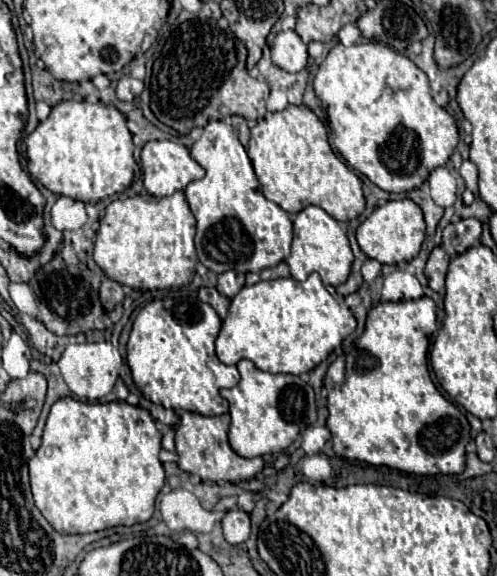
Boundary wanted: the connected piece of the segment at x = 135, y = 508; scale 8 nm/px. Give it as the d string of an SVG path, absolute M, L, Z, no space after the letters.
M62 397L58 399L50 413L48 413L48 419L46 419L46 425L44 425L44 433L42 433L42 445L40 449L36 451L36 455L30 459L30 487L32 495L34 495L34 501L36 501L36 507L40 509L40 513L46 517L46 521L58 531L58 533L94 533L94 531L104 531L104 529L110 529L110 527L116 527L116 525L136 525L136 523L146 523L150 517L152 517L152 511L154 511L154 501L156 501L156 495L160 493L162 485L164 485L164 469L162 469L162 463L158 459L158 453L160 453L160 433L156 429L156 423L150 415L150 411L142 409L142 407L136 407L136 405L128 405L126 401L110 401L110 403L82 403L82 401L76 401L72 397Z

